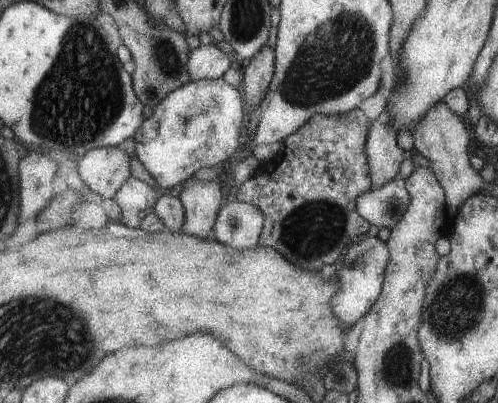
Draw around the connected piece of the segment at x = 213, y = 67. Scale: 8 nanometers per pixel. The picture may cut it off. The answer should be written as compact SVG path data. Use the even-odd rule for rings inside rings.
M216 43L198 46L192 51L189 61L192 81L224 77L232 68L232 59Z

